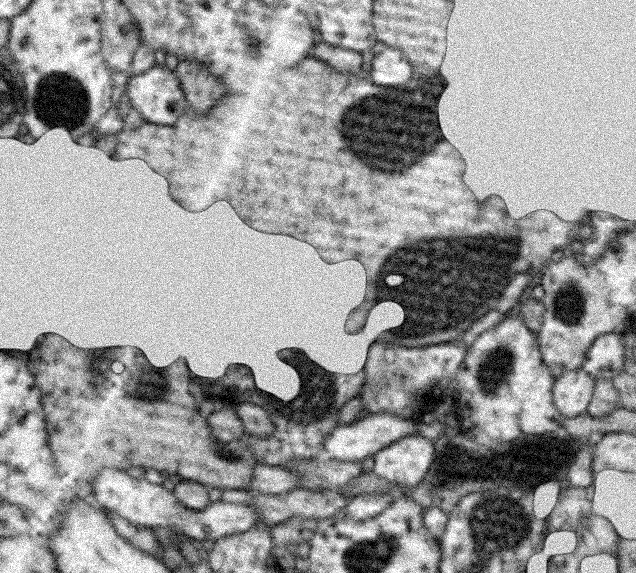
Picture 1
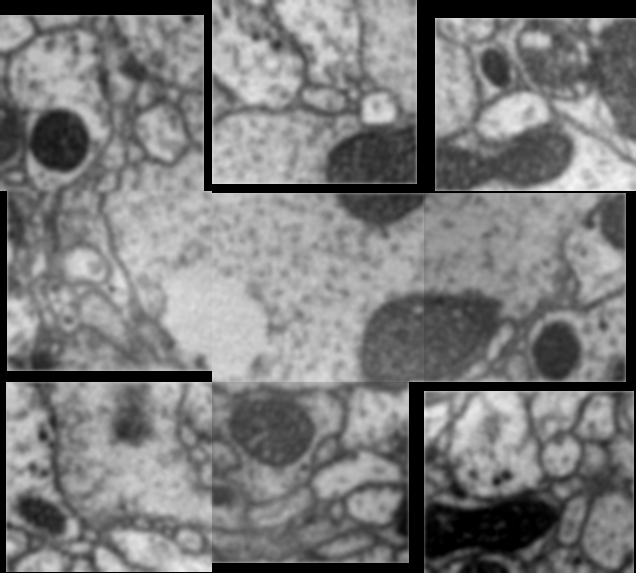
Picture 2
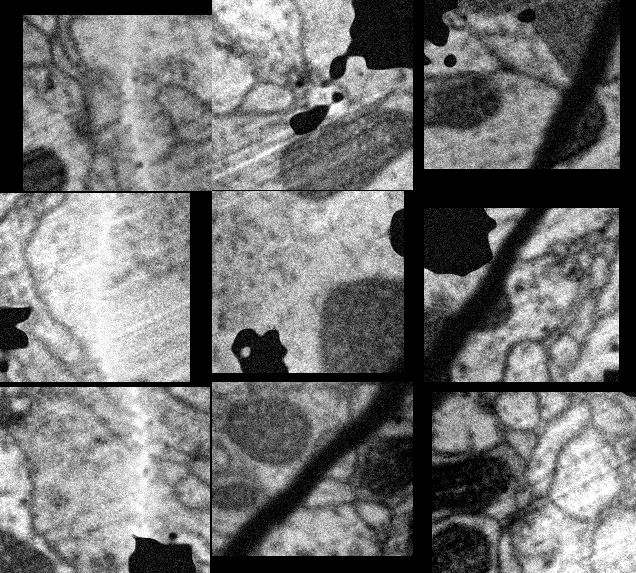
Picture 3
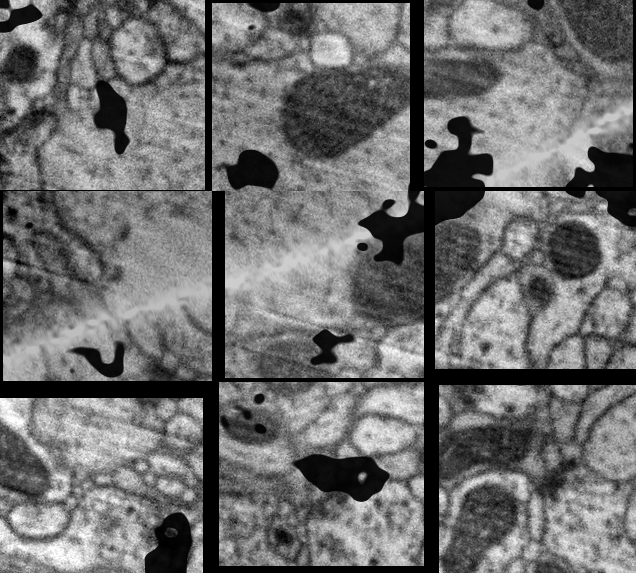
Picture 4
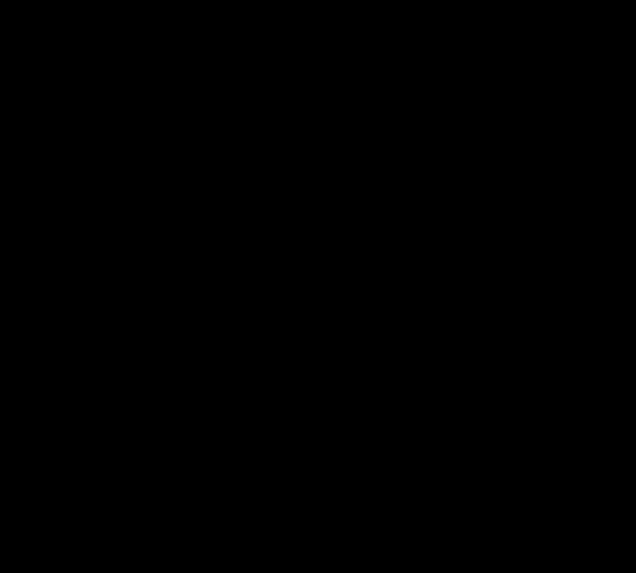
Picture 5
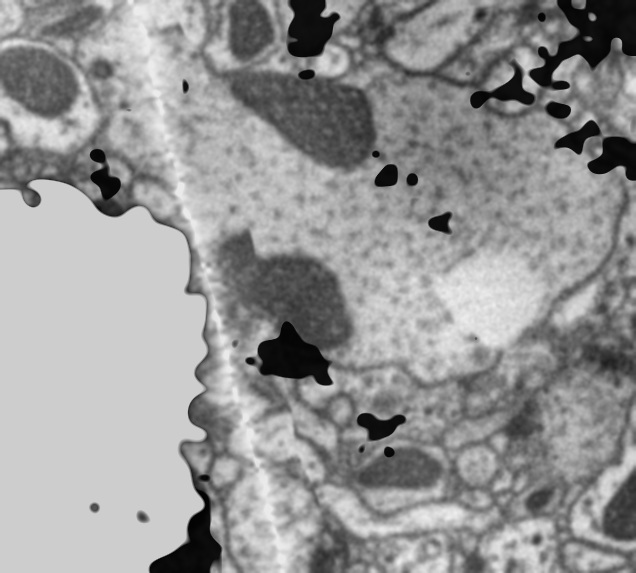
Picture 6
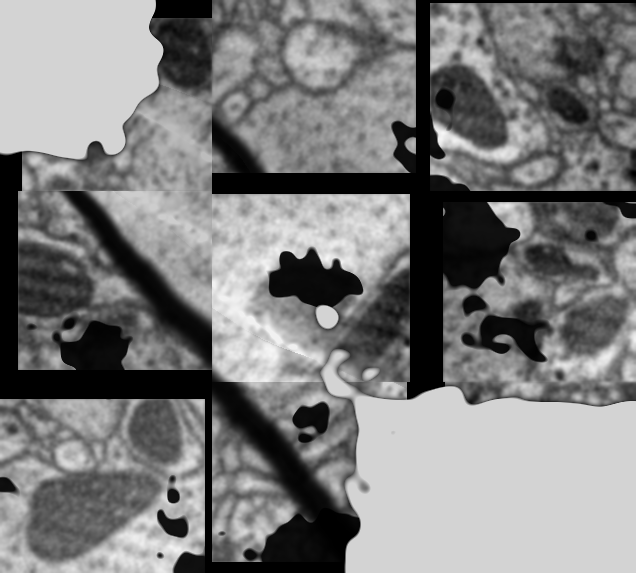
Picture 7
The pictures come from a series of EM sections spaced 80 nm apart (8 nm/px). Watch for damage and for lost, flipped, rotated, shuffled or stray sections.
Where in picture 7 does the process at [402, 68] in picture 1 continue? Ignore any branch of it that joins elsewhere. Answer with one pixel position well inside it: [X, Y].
[73, 455]

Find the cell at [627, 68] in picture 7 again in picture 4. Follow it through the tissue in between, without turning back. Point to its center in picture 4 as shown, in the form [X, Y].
[182, 432]

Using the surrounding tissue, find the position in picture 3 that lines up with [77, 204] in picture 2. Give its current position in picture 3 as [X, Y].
[10, 254]

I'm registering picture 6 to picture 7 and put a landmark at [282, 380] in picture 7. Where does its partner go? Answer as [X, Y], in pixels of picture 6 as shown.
[357, 348]

